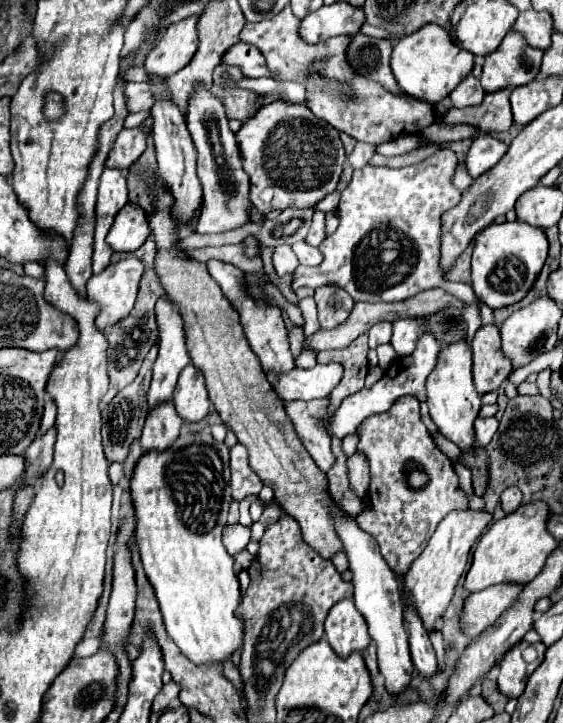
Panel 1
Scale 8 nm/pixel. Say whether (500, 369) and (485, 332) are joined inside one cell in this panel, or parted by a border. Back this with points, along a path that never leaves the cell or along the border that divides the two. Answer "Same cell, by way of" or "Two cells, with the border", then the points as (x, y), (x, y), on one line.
Same cell, by way of (482, 345)

